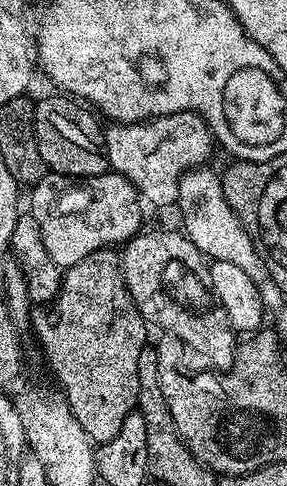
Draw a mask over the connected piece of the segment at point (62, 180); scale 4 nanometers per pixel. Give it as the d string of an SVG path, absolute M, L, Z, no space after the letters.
M49 172L30 187L29 194L29 213L41 228L45 252L49 252L49 256L61 268L77 264L77 260L85 260L89 252L130 242L142 227L139 226L143 222L139 191L129 179L114 172L92 178L71 178L67 174Z

